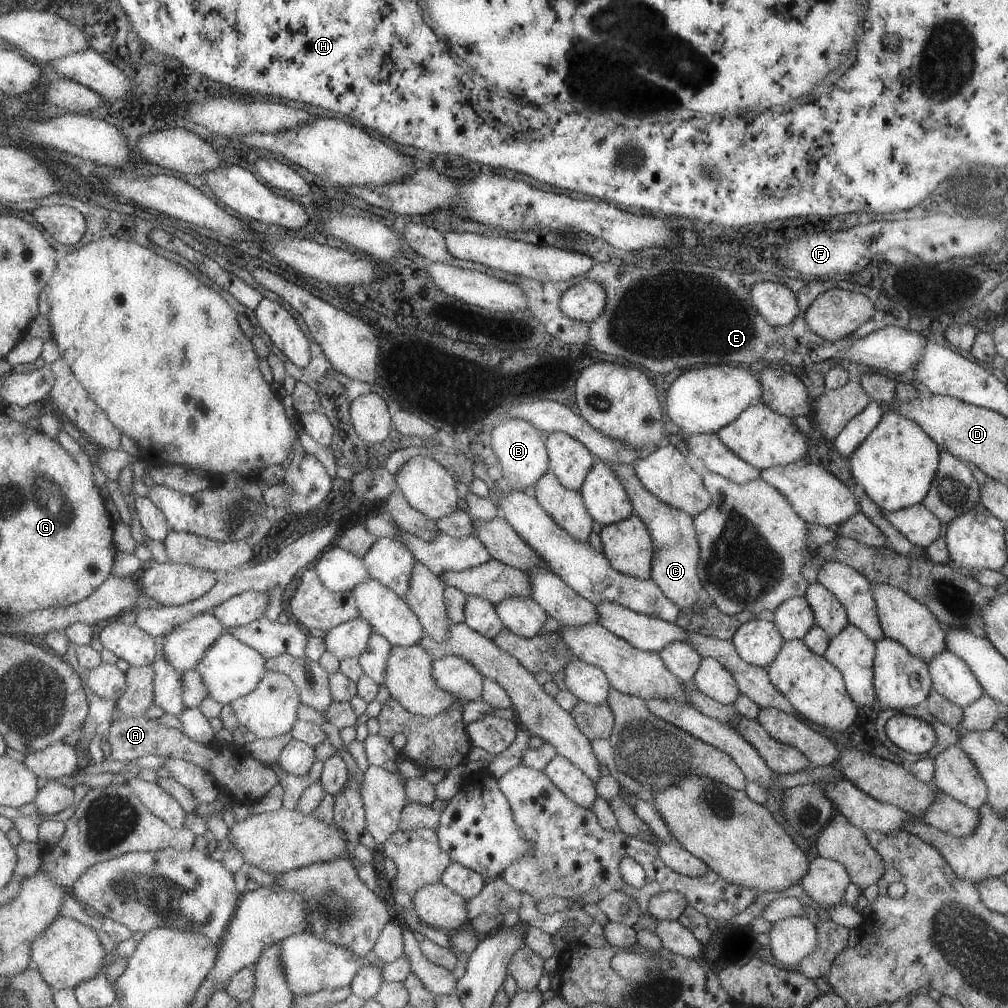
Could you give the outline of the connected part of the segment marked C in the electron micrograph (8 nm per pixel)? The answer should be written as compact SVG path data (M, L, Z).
M630 464L611 466L626 488L627 496L630 497L630 503L633 505L633 514L642 519L645 528L652 537L654 550L651 560L650 580L677 608L686 612L691 611L693 605L697 602L699 590L703 589L696 570L700 549L697 544L692 516L661 502L648 490L645 490Z

